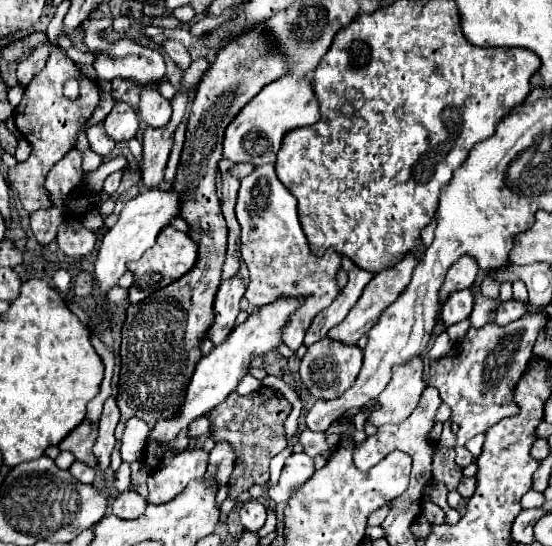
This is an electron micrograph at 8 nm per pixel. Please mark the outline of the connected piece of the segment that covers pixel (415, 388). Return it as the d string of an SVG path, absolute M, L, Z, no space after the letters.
M417 356L405 364L393 366L393 378L379 394L381 408L369 414L369 422L375 426L393 424L405 420L415 410L421 392L427 388L423 382L423 358Z

